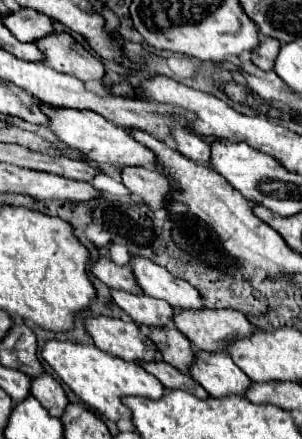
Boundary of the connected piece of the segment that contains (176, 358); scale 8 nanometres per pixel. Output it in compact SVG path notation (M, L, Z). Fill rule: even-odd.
M151 328L151 340L163 352L163 360L181 372L189 372L195 364L197 352L193 350L187 336L183 336L177 328Z

